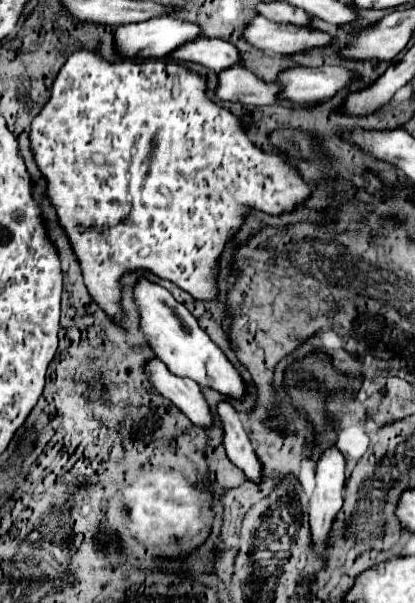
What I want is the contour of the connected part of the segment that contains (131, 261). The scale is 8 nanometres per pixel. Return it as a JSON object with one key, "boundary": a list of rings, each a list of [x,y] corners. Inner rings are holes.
{"boundary":[[[79,50],[79,52],[71,54],[67,58],[65,66],[59,70],[55,82],[53,82],[49,102],[43,106],[41,114],[31,124],[31,142],[33,142],[33,152],[35,152],[35,158],[37,158],[37,164],[39,164],[43,176],[47,178],[47,184],[49,184],[47,194],[49,194],[51,202],[55,204],[57,214],[59,214],[59,222],[65,228],[65,232],[71,240],[71,246],[73,246],[73,250],[75,250],[75,254],[81,262],[87,290],[95,298],[95,302],[115,322],[121,320],[117,278],[125,270],[147,268],[153,274],[175,282],[179,288],[187,290],[197,300],[213,298],[217,294],[217,288],[215,288],[217,258],[219,258],[227,238],[231,238],[231,234],[239,228],[241,216],[245,214],[245,208],[255,206],[263,212],[279,214],[283,210],[295,208],[299,202],[303,202],[309,196],[309,188],[303,182],[299,170],[293,164],[289,164],[289,162],[277,158],[277,156],[265,154],[259,148],[255,148],[251,142],[247,142],[247,136],[243,134],[239,118],[235,118],[227,108],[221,108],[221,106],[213,104],[205,96],[205,80],[201,76],[197,76],[193,70],[187,70],[185,66],[175,64],[175,62],[163,62],[163,60],[133,62],[133,60],[123,60],[123,62],[117,62],[117,64],[107,64],[97,54],[93,54],[89,50]],[[155,136],[157,136],[157,154],[155,154],[153,162],[149,162],[151,156],[153,156],[153,148],[155,148]]]}

